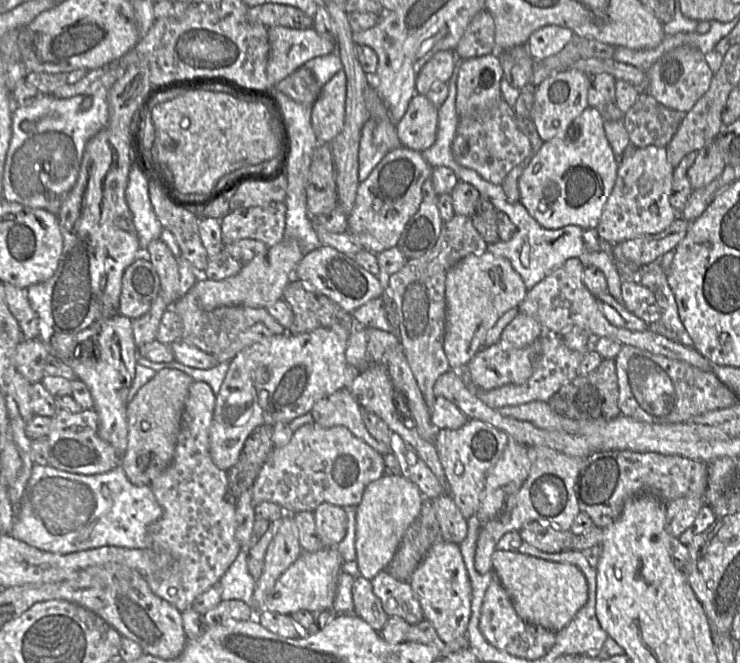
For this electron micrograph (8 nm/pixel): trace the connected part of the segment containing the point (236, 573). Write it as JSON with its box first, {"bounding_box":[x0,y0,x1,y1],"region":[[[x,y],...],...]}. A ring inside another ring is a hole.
{"bounding_box":[217,547,256,610],"region":[[[242,547],[217,585],[221,590],[221,599],[224,601],[242,600],[254,610],[253,592],[255,584],[256,580],[248,570],[246,549]]]}

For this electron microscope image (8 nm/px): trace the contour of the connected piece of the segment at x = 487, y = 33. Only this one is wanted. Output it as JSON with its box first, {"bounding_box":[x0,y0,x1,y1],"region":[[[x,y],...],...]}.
{"bounding_box":[455,10,495,59],"region":[[[487,10],[477,13],[455,48],[458,59],[470,59],[495,52],[495,24]]]}

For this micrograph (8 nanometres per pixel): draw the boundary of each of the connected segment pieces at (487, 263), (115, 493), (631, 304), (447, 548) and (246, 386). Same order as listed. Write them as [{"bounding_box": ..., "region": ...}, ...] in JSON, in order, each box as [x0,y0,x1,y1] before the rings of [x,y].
[{"bounding_box":[444,251,528,370],"region":[[[489,251],[469,254],[454,265],[445,281],[444,352],[450,370],[463,370],[485,346],[487,333],[509,309],[519,307],[528,289],[506,258]]]},{"bounding_box":[10,464,162,555],"region":[[[34,464],[26,484],[10,535],[40,551],[67,555],[100,547],[121,547],[130,549],[152,548],[148,534],[150,524],[162,516],[150,485],[137,486],[127,478],[119,464],[109,472],[83,475],[58,470],[51,466]]]},{"bounding_box":[621,280,661,325],"region":[[[637,280],[622,282],[621,303],[648,325],[660,320],[661,309],[654,294]]]},{"bounding_box":[408,539,472,642],"region":[[[443,539],[436,540],[414,569],[408,582],[421,605],[425,620],[433,624],[444,642],[454,642],[467,635],[472,589],[458,544]]]},{"bounding_box":[210,328,360,471],"region":[[[318,328],[301,334],[274,334],[243,349],[230,361],[229,369],[216,396],[210,426],[210,454],[214,464],[227,471],[236,464],[251,432],[261,425],[272,425],[293,419],[311,411],[320,399],[342,388],[348,388],[360,373],[346,361],[345,353],[350,331],[343,328]]]}]

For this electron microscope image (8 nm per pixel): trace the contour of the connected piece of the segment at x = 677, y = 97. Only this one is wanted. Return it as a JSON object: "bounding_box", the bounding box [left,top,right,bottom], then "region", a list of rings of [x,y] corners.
{"bounding_box":[646,46,713,113],"region":[[[680,46],[666,53],[648,69],[646,91],[660,104],[682,113],[689,112],[709,89],[713,72],[705,60],[705,54],[692,46]]]}

